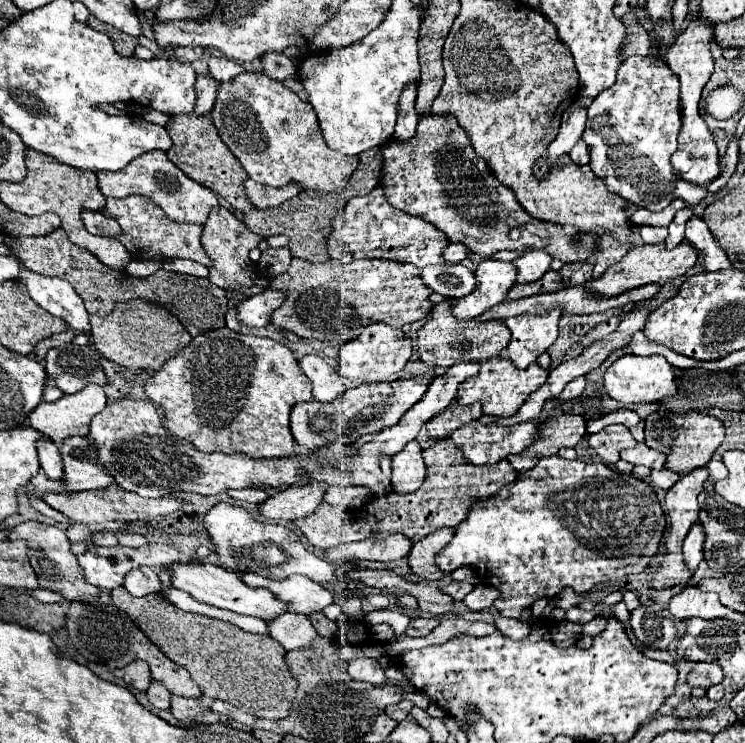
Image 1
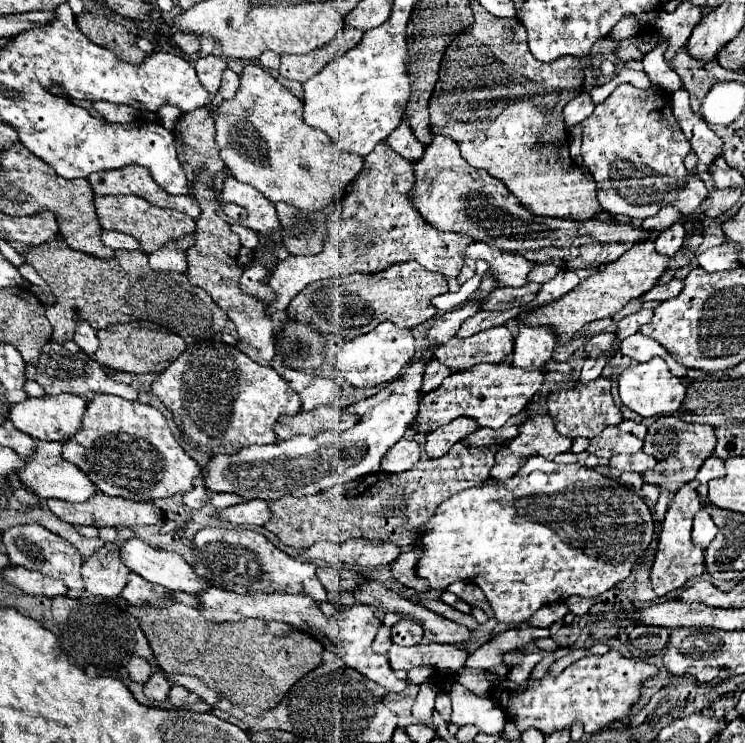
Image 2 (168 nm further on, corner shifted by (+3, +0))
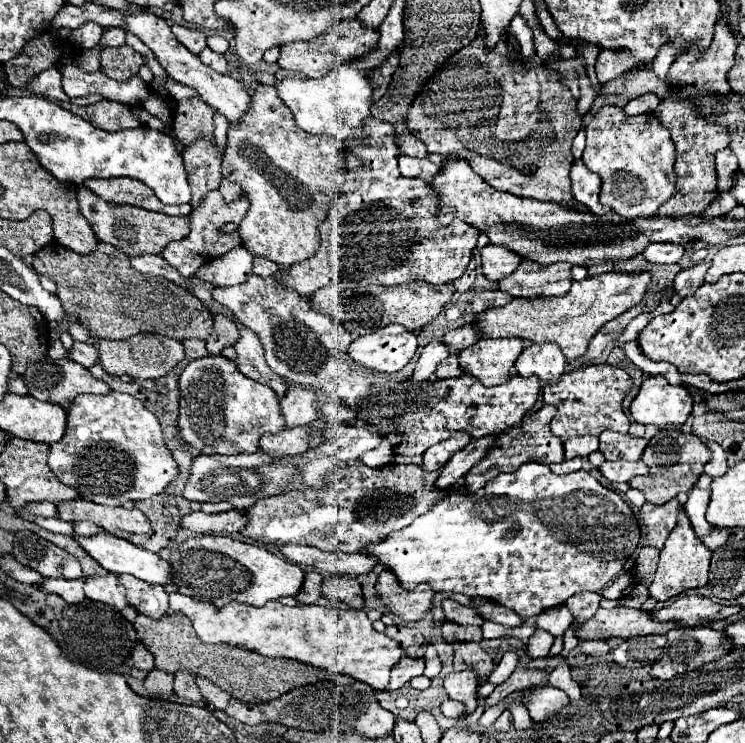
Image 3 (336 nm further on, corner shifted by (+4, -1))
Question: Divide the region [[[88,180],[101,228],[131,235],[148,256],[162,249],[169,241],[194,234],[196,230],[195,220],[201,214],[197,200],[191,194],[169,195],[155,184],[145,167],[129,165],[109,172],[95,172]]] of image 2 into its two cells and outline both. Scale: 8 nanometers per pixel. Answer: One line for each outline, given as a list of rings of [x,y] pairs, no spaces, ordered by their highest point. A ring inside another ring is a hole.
[[[129,165],[109,172],[95,172],[88,178],[94,195],[136,195],[154,205],[182,211],[196,220],[201,214],[197,200],[190,195],[169,195],[155,181],[145,167]]]
[[[94,195],[95,212],[104,230],[114,230],[131,235],[141,244],[142,252],[148,256],[171,240],[178,240],[194,234],[196,230],[195,220],[182,211],[169,208],[154,207],[149,201],[136,195],[126,196],[102,196]]]

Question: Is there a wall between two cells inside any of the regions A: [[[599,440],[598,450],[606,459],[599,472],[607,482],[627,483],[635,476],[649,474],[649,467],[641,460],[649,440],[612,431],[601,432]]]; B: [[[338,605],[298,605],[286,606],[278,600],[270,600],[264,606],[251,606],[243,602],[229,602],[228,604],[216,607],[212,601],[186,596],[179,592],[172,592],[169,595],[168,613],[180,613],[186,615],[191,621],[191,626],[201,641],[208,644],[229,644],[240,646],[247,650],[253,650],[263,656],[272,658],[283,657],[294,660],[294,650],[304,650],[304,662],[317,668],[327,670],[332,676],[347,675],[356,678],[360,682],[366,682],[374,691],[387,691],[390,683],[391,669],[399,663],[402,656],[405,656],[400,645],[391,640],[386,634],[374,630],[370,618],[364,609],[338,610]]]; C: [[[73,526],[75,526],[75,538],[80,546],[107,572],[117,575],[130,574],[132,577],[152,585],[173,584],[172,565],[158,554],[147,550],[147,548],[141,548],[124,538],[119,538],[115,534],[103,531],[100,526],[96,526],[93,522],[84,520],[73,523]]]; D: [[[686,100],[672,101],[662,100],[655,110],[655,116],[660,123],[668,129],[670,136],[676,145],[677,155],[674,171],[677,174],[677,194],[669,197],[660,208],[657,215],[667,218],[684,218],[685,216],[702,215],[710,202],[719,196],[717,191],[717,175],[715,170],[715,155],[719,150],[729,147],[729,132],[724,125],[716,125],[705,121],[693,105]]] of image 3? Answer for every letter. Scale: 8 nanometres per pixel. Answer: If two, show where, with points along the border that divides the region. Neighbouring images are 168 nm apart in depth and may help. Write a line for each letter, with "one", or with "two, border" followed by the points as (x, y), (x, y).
A: two, border (640, 459), (629, 460), (620, 458), (606, 461)
B: one
C: two, border (102, 531), (90, 536), (75, 535)
D: one

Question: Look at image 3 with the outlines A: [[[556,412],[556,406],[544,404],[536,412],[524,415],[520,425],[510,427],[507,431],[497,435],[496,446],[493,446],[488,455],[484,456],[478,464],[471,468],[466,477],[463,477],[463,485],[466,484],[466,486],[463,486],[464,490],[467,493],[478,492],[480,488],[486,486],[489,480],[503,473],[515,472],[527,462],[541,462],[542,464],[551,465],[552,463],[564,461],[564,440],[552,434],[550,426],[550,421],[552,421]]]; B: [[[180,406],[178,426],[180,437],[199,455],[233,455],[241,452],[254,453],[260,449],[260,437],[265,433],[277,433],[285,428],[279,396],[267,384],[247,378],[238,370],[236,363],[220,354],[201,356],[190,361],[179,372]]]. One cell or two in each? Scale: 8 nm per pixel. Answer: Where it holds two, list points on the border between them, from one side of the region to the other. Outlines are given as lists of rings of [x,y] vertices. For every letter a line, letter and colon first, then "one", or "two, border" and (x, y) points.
A: one
B: one

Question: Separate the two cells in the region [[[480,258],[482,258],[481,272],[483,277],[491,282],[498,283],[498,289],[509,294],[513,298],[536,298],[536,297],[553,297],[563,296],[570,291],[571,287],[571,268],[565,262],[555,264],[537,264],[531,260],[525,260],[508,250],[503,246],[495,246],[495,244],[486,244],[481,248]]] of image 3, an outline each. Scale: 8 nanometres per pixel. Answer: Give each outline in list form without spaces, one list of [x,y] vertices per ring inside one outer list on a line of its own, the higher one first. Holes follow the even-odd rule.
[[[486,244],[481,248],[480,258],[482,258],[483,277],[491,282],[500,282],[503,278],[507,278],[523,260],[516,252],[495,244]]]
[[[523,259],[520,266],[498,283],[498,289],[513,298],[563,296],[570,291],[571,268],[565,262],[537,264]]]

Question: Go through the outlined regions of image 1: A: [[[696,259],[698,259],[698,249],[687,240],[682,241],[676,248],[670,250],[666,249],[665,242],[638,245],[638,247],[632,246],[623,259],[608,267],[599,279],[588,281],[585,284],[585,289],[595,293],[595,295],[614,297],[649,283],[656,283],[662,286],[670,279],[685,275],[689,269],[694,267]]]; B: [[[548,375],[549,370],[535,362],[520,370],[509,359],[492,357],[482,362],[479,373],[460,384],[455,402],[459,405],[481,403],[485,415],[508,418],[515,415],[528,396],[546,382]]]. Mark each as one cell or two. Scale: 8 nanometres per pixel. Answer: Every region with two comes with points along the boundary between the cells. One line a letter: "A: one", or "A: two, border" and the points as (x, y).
A: one
B: one

